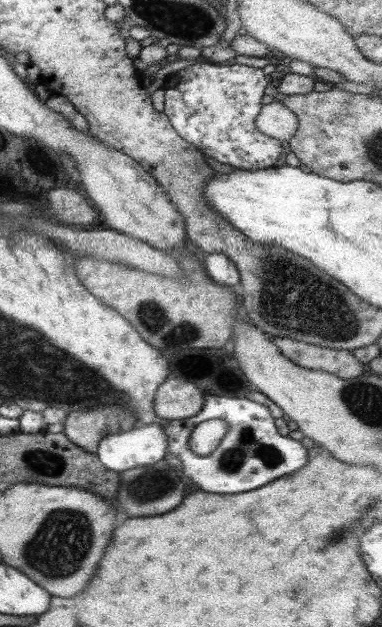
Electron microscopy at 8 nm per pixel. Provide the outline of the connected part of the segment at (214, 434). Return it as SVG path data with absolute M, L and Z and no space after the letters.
M207 419L200 421L188 439L189 450L194 455L206 457L216 449L224 434L228 432L228 425L223 419Z

